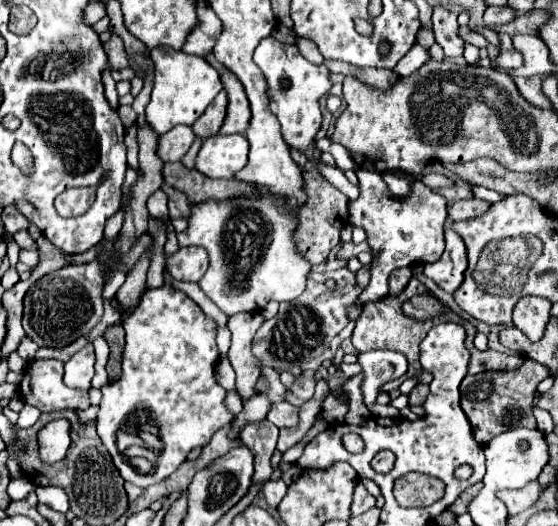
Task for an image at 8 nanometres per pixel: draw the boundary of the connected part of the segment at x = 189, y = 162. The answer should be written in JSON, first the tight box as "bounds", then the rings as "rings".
{"bounds":[181,138,202,169],"rings":[[[196,138],[193,145],[191,145],[191,149],[189,149],[189,153],[181,159],[181,163],[183,163],[187,169],[193,169],[193,167],[195,167],[195,160],[202,143],[202,139]]]}

